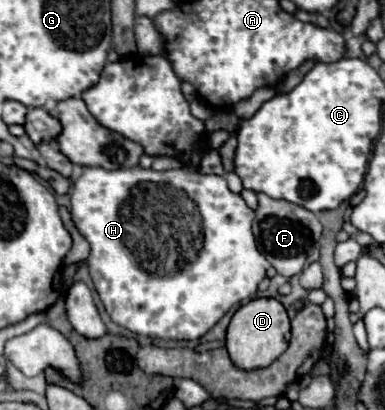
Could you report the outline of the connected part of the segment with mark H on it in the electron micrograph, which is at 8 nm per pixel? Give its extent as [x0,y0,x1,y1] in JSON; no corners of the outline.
[71,167,269,341]

